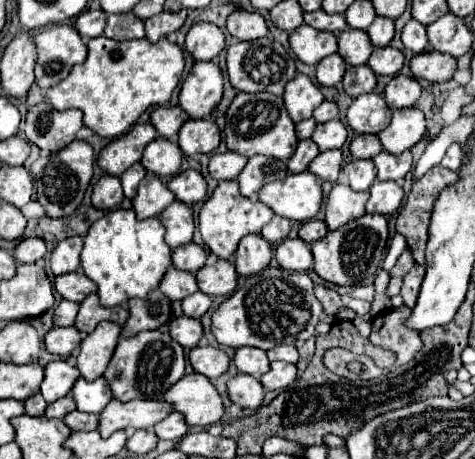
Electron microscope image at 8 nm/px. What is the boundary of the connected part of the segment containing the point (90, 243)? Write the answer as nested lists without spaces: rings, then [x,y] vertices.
[[[112,210],[96,220],[86,238],[82,250],[84,274],[96,282],[100,304],[104,308],[124,306],[130,298],[146,298],[166,274],[172,250],[164,242],[164,224],[158,218],[138,220],[134,210]]]

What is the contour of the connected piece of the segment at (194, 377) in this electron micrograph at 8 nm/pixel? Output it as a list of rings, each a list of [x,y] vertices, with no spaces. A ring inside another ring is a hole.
[[[190,374],[178,380],[166,394],[164,400],[182,412],[190,426],[210,426],[224,414],[222,398],[210,380],[202,374]]]

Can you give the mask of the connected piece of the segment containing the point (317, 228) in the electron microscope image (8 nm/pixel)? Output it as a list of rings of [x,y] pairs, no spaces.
[[[318,218],[304,222],[300,228],[300,236],[316,236],[314,240],[320,240],[322,236],[326,236],[326,232],[328,232],[328,226]]]

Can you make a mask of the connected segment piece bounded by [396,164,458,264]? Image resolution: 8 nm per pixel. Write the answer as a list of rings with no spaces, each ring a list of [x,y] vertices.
[[[436,164],[430,168],[422,180],[418,180],[412,186],[412,192],[408,194],[404,210],[398,214],[396,230],[406,238],[408,248],[418,264],[424,264],[424,248],[428,242],[428,222],[432,206],[438,198],[438,194],[458,180],[456,172],[446,170],[444,166]]]

